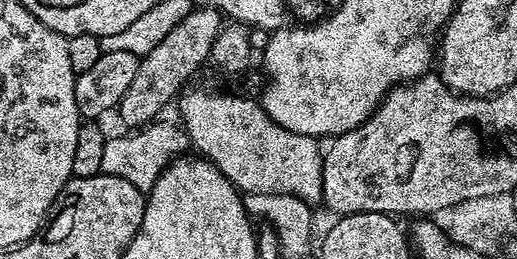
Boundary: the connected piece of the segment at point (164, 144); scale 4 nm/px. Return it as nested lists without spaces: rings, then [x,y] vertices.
[[[157,118],[139,130],[129,131],[128,136],[108,136],[105,150],[102,154],[102,173],[105,176],[126,178],[126,182],[134,182],[142,193],[149,193],[154,182],[162,174],[169,162],[189,151],[190,141],[187,132],[175,119]]]

